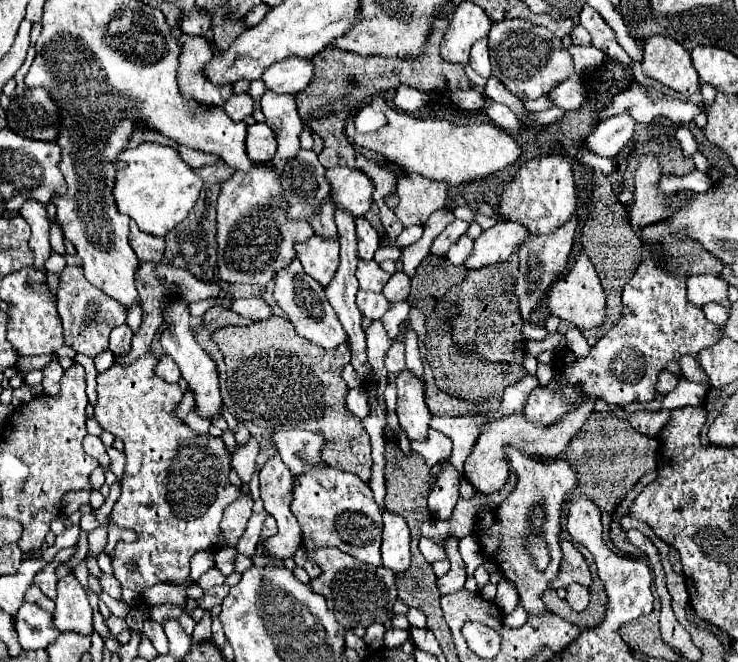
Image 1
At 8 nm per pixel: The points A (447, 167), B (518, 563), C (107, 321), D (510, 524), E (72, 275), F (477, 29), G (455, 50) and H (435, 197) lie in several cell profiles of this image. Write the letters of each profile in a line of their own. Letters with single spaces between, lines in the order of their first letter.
A
B D
C E
F G
H

